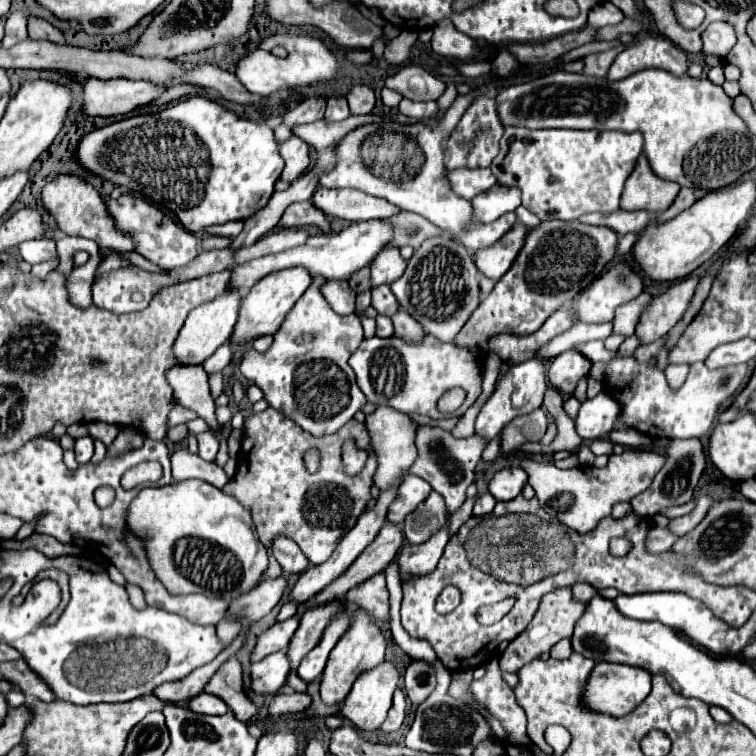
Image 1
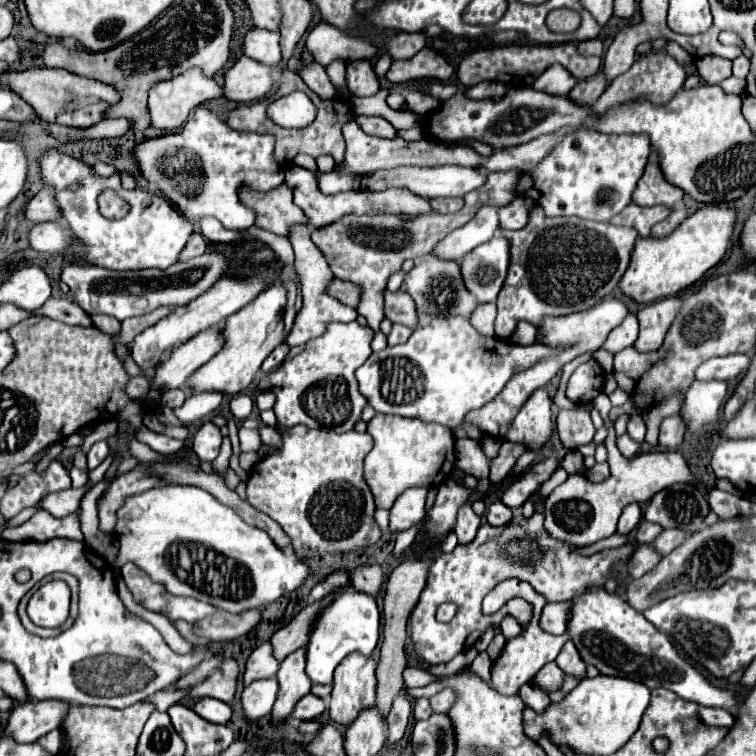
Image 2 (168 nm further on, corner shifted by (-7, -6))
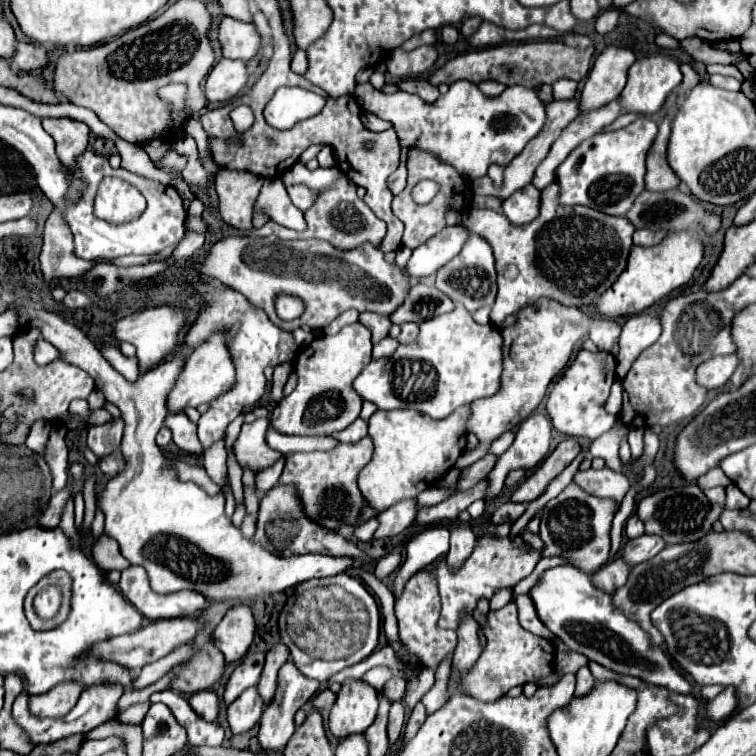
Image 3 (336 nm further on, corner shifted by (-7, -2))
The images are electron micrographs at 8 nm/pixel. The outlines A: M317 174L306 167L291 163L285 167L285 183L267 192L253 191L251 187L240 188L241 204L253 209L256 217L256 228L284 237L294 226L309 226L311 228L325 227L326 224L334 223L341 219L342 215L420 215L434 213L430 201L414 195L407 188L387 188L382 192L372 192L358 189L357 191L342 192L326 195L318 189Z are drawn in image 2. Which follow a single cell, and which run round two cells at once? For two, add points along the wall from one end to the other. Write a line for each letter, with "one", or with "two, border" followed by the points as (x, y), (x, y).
A: two, border (285, 182), (292, 193), (292, 200), (301, 209), (308, 221), (308, 225)

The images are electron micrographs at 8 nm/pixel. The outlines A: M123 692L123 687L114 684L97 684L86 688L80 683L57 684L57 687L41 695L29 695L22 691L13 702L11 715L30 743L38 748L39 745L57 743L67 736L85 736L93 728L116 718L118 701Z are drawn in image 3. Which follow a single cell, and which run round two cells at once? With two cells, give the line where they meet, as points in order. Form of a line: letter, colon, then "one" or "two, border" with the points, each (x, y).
A: two, border (84, 687), (74, 705), (64, 715), (53, 718), (31, 715), (26, 710), (29, 695)

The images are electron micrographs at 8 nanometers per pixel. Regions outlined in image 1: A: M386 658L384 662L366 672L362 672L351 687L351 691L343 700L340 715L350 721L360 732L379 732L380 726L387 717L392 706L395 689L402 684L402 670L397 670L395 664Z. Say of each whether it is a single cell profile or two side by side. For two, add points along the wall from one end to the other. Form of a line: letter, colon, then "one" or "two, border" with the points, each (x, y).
A: one

